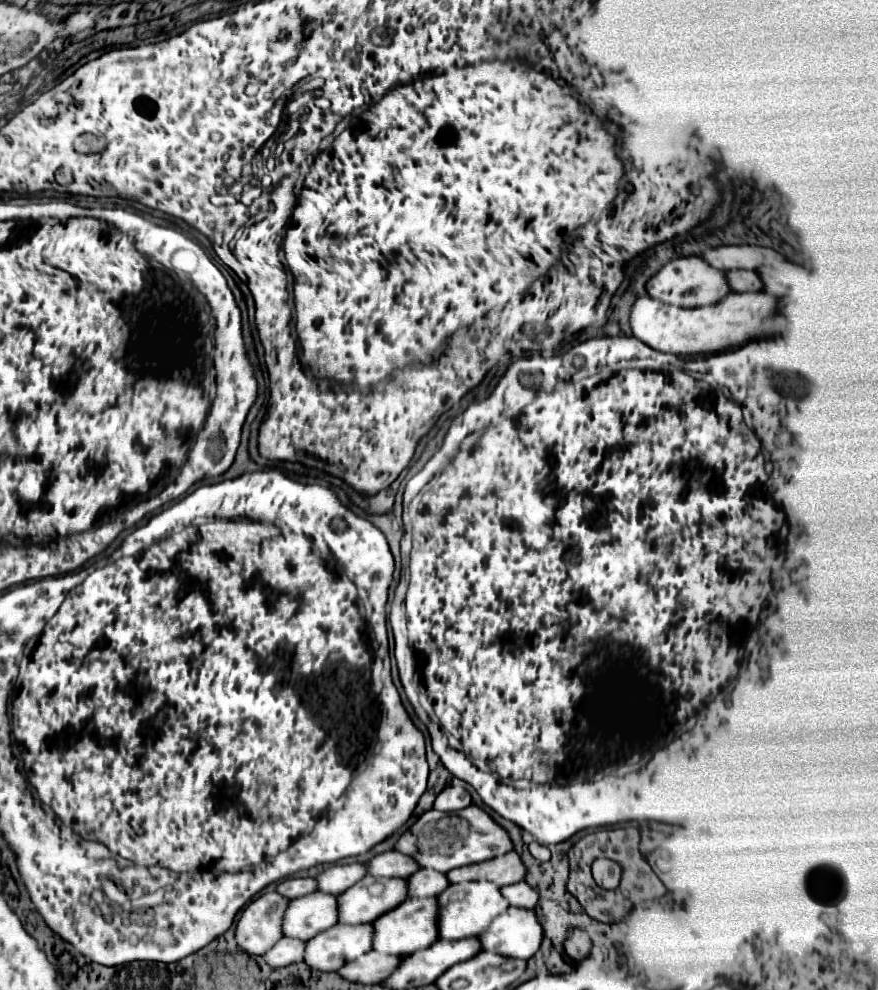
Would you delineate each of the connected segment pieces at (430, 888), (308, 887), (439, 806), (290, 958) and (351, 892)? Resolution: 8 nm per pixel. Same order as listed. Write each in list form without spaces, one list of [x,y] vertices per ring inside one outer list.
[[[417,870],[413,876],[407,878],[407,896],[409,898],[427,898],[437,896],[449,886],[445,874],[433,870]]]
[[[287,878],[281,884],[277,884],[277,892],[281,892],[281,896],[287,896],[289,900],[309,894],[317,890],[317,884],[313,878]]]
[[[461,786],[445,788],[435,800],[435,810],[441,810],[441,812],[457,812],[467,806],[471,806],[471,796]]]
[[[281,938],[273,948],[269,948],[263,958],[265,964],[271,968],[285,968],[289,964],[297,964],[303,960],[303,950],[305,950],[305,942],[301,940],[293,940],[293,938]]]
[[[365,876],[337,896],[339,924],[369,924],[381,912],[395,908],[405,898],[405,880],[381,880]]]

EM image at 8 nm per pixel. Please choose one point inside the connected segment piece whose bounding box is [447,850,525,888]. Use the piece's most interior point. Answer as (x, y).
(503, 870)

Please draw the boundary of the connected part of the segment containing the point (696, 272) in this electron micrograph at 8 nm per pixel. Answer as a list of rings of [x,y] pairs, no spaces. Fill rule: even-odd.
[[[699,256],[673,258],[653,278],[647,280],[645,288],[651,298],[657,298],[667,304],[677,304],[683,308],[715,304],[717,300],[721,300],[721,296],[729,294],[729,286],[725,282],[725,272],[717,272],[715,268],[709,268],[709,264],[705,264],[705,260],[701,260]]]

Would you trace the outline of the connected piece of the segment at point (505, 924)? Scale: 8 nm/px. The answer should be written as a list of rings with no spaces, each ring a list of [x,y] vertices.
[[[507,908],[479,936],[481,950],[507,958],[529,960],[541,946],[543,930],[535,918],[535,910]]]

